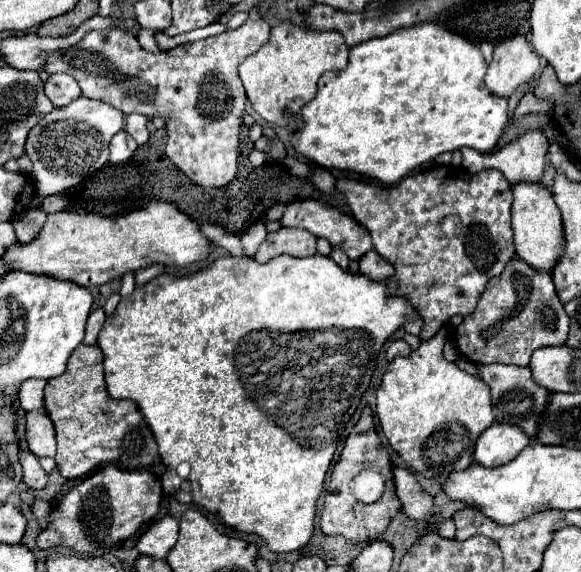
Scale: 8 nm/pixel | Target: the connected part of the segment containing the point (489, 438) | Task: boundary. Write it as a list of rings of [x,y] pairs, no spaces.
[[[492,424],[478,438],[474,460],[482,466],[496,468],[512,462],[528,444],[530,436],[522,428],[514,428],[514,424]]]

